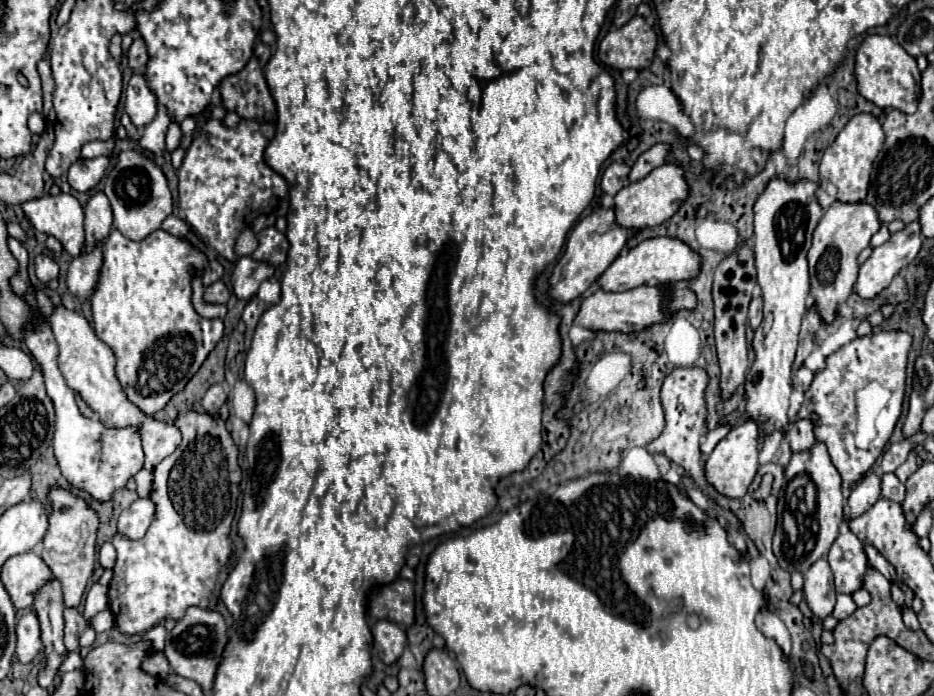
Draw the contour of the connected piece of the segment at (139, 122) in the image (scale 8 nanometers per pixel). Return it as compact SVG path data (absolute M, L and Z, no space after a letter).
M133 74L127 90L125 90L125 112L129 114L131 122L141 130L143 126L151 124L157 114L157 96L147 84L143 74Z

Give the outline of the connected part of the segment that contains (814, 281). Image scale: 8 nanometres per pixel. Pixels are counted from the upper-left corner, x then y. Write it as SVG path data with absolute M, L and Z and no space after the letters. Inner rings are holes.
M833 202L813 232L813 246L809 250L809 274L811 274L811 294L815 306L825 322L831 322L839 306L849 298L857 282L857 256L869 246L871 236L881 228L877 212L865 202Z

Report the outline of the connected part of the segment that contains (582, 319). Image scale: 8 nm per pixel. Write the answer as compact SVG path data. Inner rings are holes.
M645 284L645 286L639 286L639 288L631 288L631 290L625 290L625 292L605 292L605 290L597 290L597 292L593 292L591 296L585 296L585 298L583 298L583 302L581 302L581 308L579 308L579 312L577 312L577 316L575 316L575 324L579 324L579 326L583 326L583 328L589 328L589 330L609 330L609 332L611 332L611 330L619 330L619 332L635 332L635 330L641 330L641 328L647 328L647 326L651 326L651 324L655 324L655 322L663 322L663 320L667 320L667 318L669 318L669 314L671 314L671 312L675 312L675 310L683 310L683 308L689 308L689 310L693 310L693 308L695 308L695 292L691 292L691 290L689 290L689 288L685 286L685 284L671 284L669 288L667 288L667 286L653 286L653 284ZM669 288L671 288L671 300L669 300L669 304L667 304L667 306L663 306L663 292L665 292L665 290L669 290Z

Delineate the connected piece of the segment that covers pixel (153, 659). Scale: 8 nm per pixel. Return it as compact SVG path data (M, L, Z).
M155 652L155 654L149 654L145 660L143 660L143 668L145 672L149 672L151 676L157 676L157 678L165 678L169 674L169 662L165 658L163 652Z

